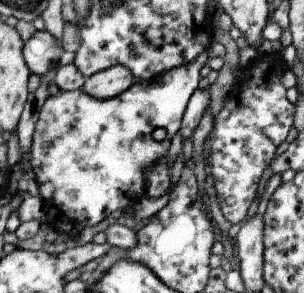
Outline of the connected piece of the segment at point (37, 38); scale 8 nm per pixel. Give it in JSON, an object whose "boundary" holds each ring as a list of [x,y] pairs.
{"boundary":[[[36,30],[30,39],[23,42],[22,57],[30,73],[42,77],[50,67],[58,64],[64,53],[60,39],[54,39],[47,31]]]}

